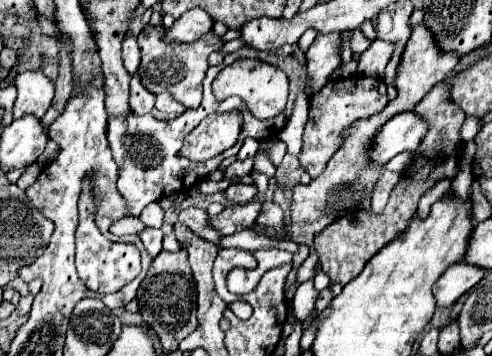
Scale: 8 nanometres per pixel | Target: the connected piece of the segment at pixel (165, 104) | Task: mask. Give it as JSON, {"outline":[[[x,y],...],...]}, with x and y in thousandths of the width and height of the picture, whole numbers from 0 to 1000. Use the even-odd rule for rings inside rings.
{"outline":[[[327,261],[327,267],[319,267],[319,289],[315,289],[315,301],[323,306],[323,312],[331,312],[331,317],[356,317],[356,323],[368,323],[376,306],[372,306],[372,295],[364,295],[343,261]]]}

